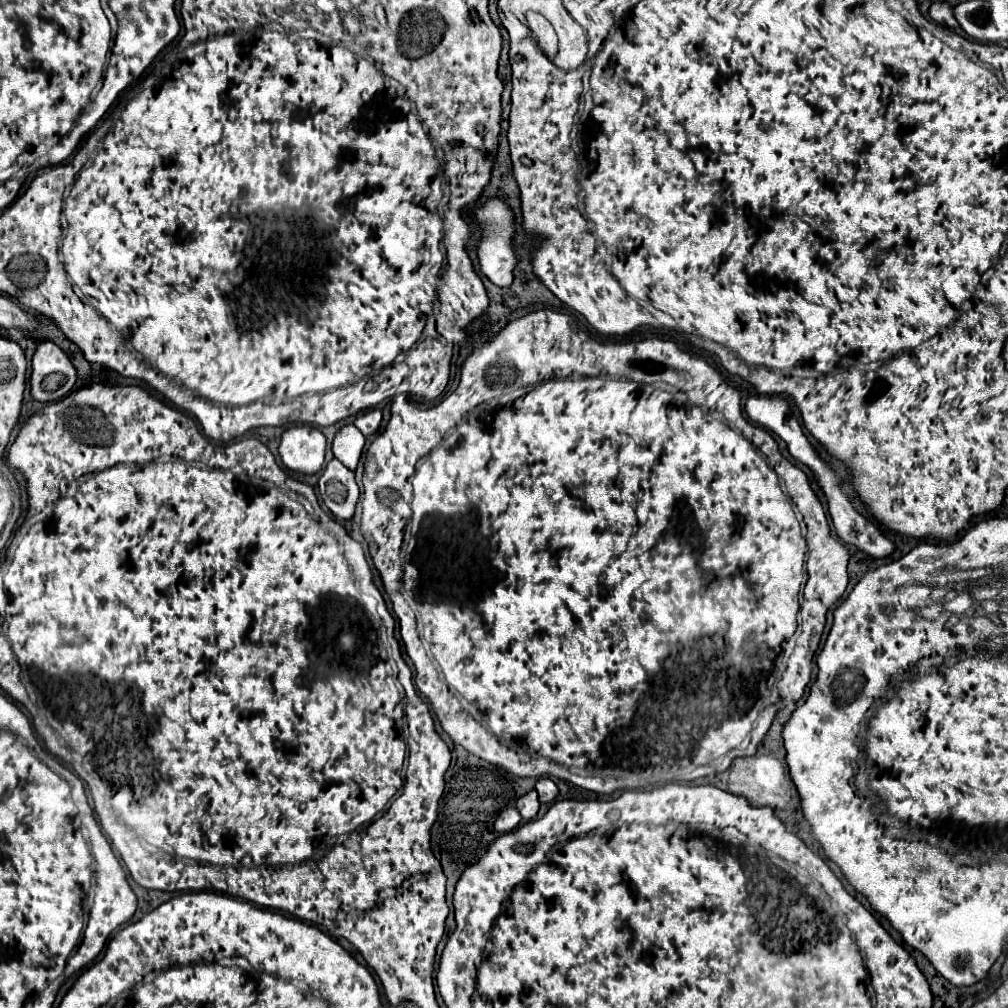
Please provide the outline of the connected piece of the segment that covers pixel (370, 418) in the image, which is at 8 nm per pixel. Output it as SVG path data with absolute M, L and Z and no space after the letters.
M370 409L366 411L364 415L358 415L354 425L364 433L364 435L372 435L378 431L380 427L380 421L382 421L382 413L378 409Z

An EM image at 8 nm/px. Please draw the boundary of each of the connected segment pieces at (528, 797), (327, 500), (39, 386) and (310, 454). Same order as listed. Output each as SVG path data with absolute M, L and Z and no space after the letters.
M528 791L526 795L522 795L522 797L516 801L516 809L520 811L520 815L522 815L524 821L526 821L528 817L534 817L534 809L540 809L536 791Z
M332 459L318 479L318 489L324 505L338 517L350 519L358 503L358 485L354 481L354 471L344 467L338 459Z
M52 341L38 343L32 357L30 393L36 401L52 403L70 393L76 381L76 369L66 353Z
M294 425L282 433L278 447L284 467L302 475L314 475L324 467L326 437L312 425Z

